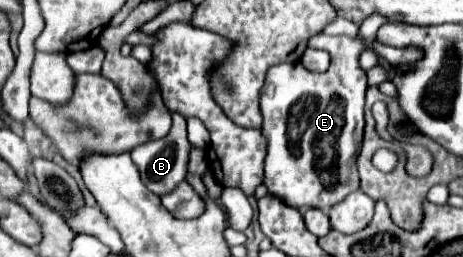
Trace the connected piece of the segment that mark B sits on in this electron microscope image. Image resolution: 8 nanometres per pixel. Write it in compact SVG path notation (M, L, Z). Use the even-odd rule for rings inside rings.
M173 112L173 128L171 132L161 138L161 140L153 140L153 142L147 142L143 146L137 146L133 152L131 152L131 158L135 162L135 166L139 168L141 172L141 180L143 184L157 196L163 196L163 194L169 194L171 190L175 190L175 186L179 182L185 180L185 174L187 174L187 162L189 162L189 140L187 140L187 128L185 128L185 118L181 114L175 114Z

